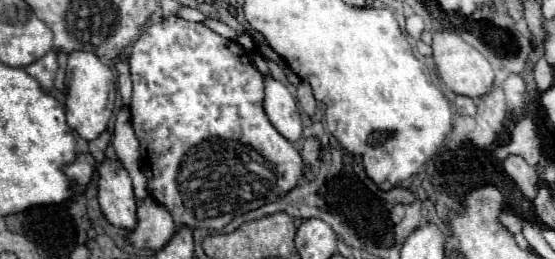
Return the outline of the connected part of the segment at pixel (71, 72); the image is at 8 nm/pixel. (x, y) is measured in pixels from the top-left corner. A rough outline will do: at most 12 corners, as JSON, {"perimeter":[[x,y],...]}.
{"perimeter":[[71,53],[65,113],[85,141],[109,127],[117,89],[111,67]]}

